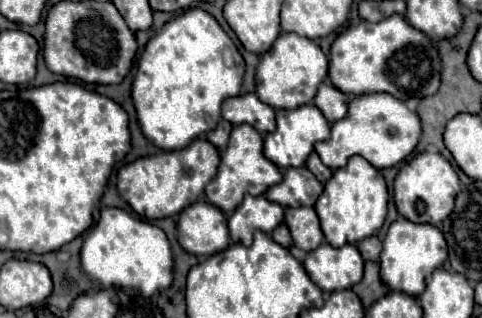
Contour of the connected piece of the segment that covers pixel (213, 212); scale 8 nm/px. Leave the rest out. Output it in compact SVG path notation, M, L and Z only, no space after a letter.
M195 202L181 212L177 238L187 252L195 256L213 256L229 244L227 218L217 206Z

